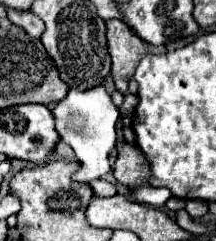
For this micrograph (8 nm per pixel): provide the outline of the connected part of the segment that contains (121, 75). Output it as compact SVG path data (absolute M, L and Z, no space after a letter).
M122 20L106 22L106 38L108 38L108 52L112 56L112 78L114 78L116 90L122 94L128 92L126 84L134 76L134 70L144 54L166 52L164 46L156 48L142 42Z

